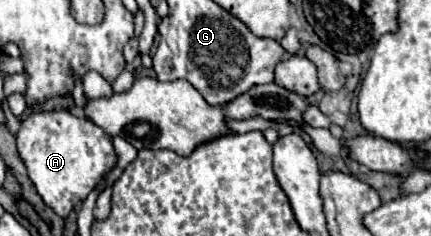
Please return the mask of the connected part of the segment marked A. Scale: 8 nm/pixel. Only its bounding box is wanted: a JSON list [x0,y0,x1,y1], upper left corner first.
[17,110,117,218]

